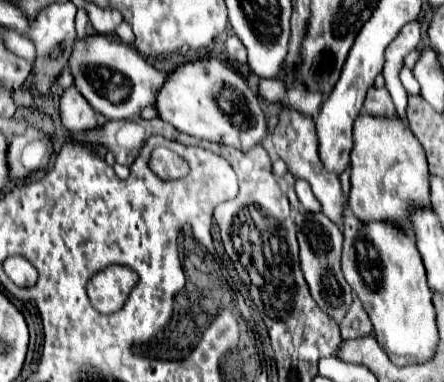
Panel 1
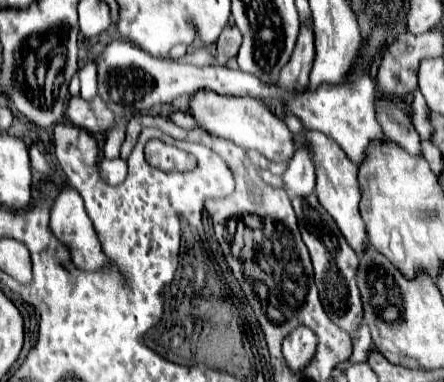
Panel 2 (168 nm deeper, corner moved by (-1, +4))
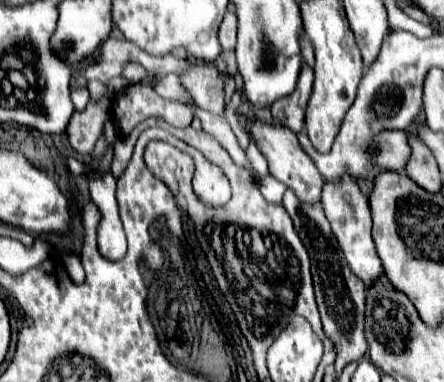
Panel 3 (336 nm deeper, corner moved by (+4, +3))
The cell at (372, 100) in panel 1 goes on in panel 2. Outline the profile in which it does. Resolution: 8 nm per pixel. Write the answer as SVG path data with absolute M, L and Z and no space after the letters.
M376 104L376 116L390 142L402 146L410 156L422 156L420 136L398 104Z

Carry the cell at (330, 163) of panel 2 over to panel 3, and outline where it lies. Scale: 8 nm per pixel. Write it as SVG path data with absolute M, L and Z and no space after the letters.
M341 181L341 185L323 185L321 205L339 241L339 247L347 257L351 271L357 273L357 277L361 277L365 285L371 285L379 277L383 267L371 239L371 213L365 193L361 191L359 185L353 185L353 181Z

